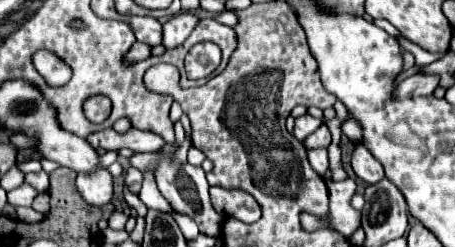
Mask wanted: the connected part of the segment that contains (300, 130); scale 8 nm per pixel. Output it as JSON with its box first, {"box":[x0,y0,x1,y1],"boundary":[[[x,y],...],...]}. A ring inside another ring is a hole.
{"box":[293,113,323,141],"boundary":[[[305,113],[305,115],[301,115],[301,117],[295,119],[293,135],[295,135],[299,141],[305,141],[305,137],[311,135],[315,129],[319,129],[321,123],[323,123],[321,119],[315,119],[315,117],[311,117],[309,113]]]}

